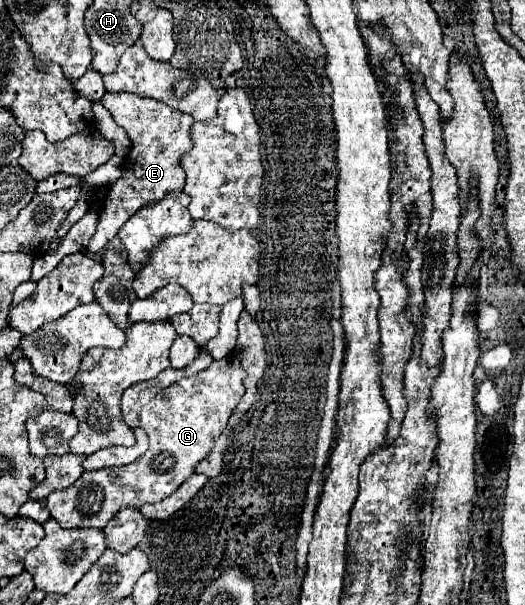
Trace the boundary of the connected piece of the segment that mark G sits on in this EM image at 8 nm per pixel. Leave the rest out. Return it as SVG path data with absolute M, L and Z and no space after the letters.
M228 355L226 359L214 361L208 369L200 371L198 375L180 379L178 383L174 383L174 385L166 387L164 391L160 391L140 411L140 427L150 437L148 451L140 459L130 463L130 465L112 467L112 469L108 467L108 469L98 469L98 471L84 471L82 477L74 485L70 485L68 489L50 493L46 497L46 505L48 505L50 515L64 529L72 529L72 527L98 527L98 529L104 529L106 523L118 513L120 507L124 507L124 505L142 507L144 503L158 503L158 501L166 499L168 495L172 495L194 473L196 463L210 455L210 451L214 447L214 441L226 429L234 407L238 405L238 401L244 395L244 383L242 383L244 377L246 377L246 371L242 369L240 359L236 355Z

